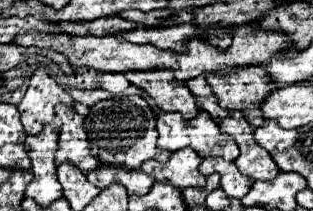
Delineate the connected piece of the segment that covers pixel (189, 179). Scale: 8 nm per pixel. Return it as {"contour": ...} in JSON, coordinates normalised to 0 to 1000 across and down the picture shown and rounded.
{"contour":[[[585,701],[572,720],[553,720],[527,777],[502,758],[457,768],[450,806],[489,834],[502,863],[540,863],[546,882],[585,900],[604,882],[655,882],[655,834],[636,815],[636,777],[642,749],[610,701]]]}

